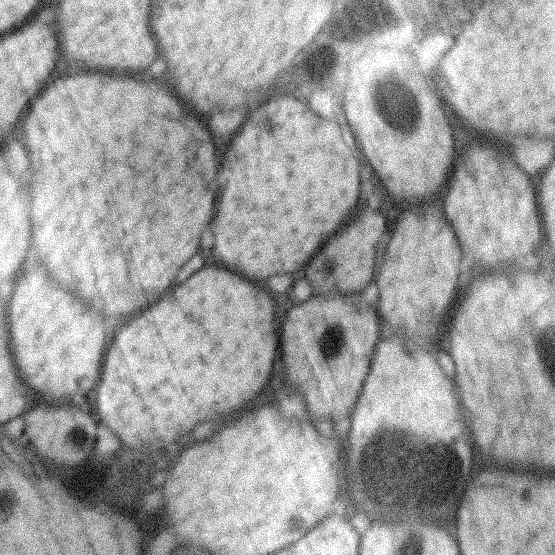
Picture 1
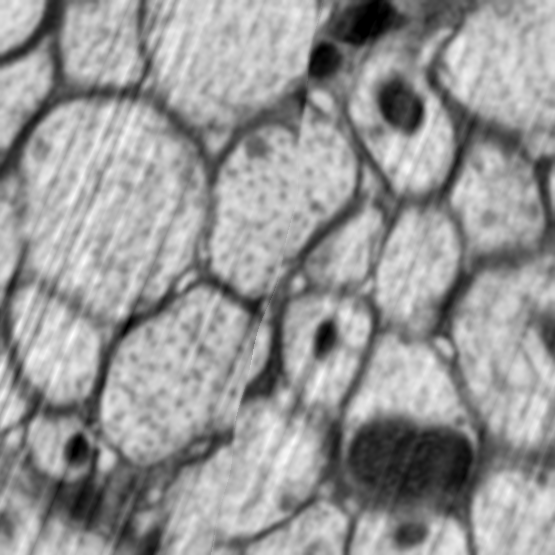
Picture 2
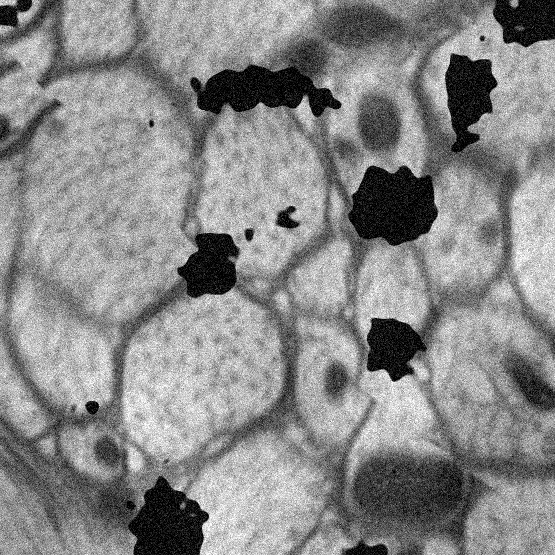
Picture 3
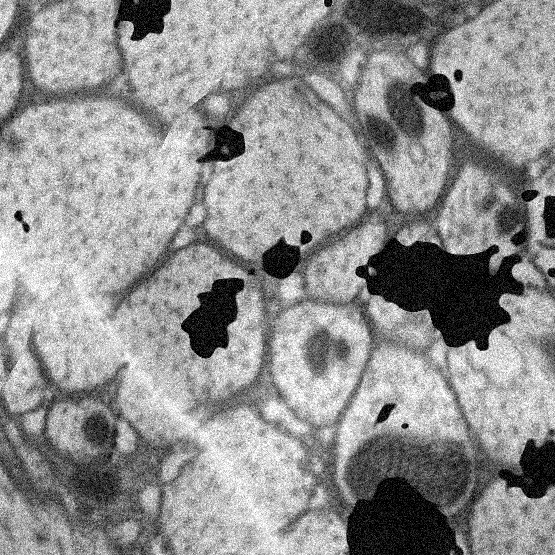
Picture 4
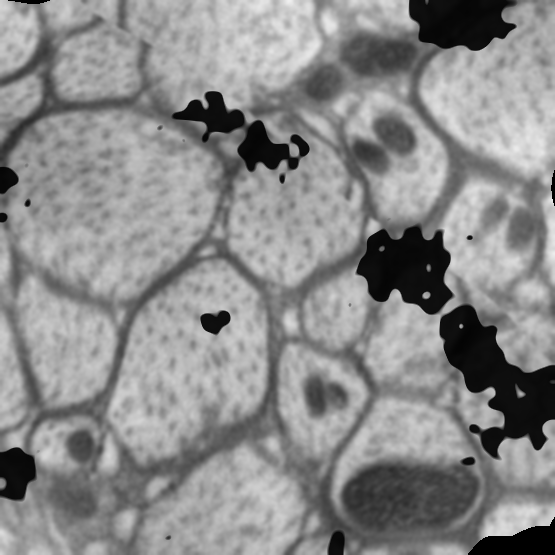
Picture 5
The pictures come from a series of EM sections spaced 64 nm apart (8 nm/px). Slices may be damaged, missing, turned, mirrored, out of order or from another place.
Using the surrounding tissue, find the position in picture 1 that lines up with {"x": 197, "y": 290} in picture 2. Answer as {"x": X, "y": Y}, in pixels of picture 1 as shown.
{"x": 200, "y": 277}

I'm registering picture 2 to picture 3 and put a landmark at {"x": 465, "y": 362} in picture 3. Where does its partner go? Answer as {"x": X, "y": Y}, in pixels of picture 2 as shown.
{"x": 497, "y": 336}

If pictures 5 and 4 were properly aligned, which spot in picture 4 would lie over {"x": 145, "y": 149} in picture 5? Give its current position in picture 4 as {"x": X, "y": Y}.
{"x": 112, "y": 156}

